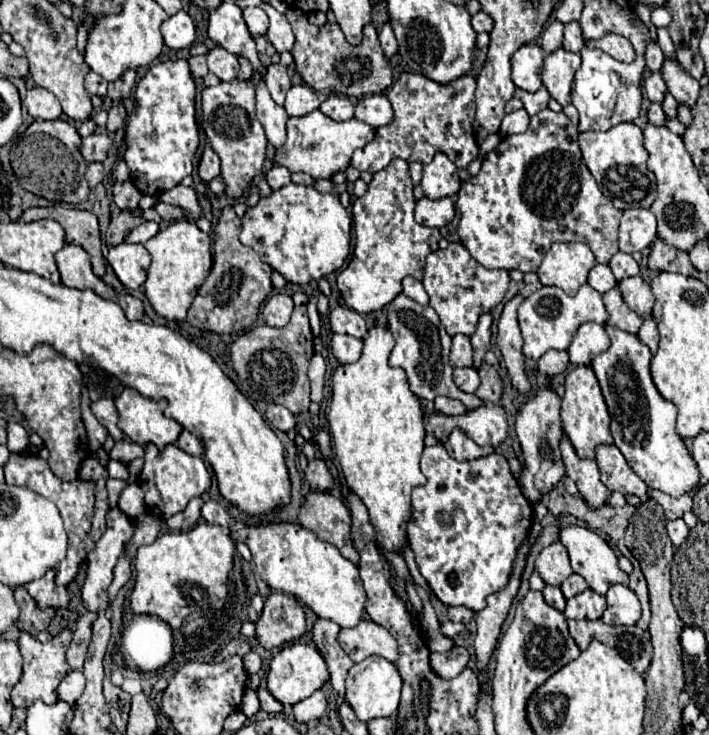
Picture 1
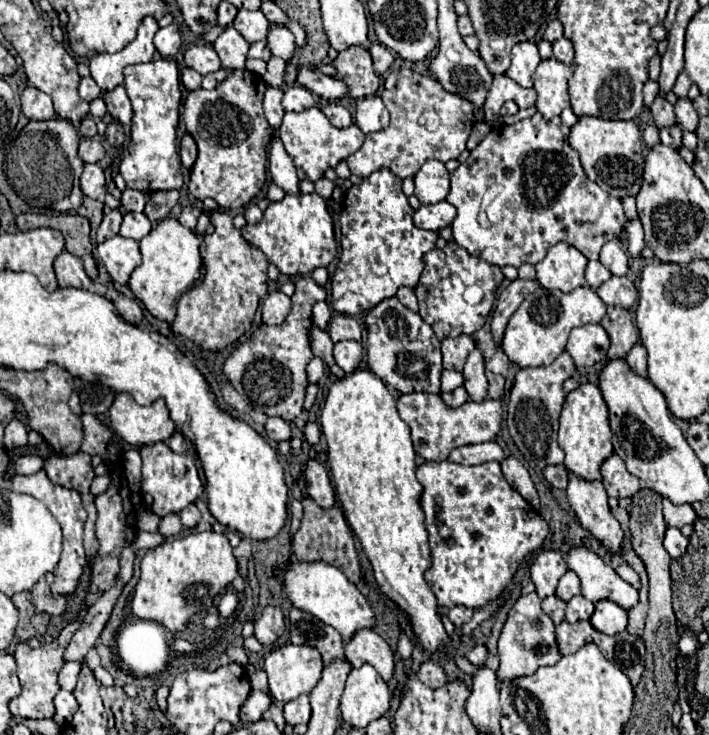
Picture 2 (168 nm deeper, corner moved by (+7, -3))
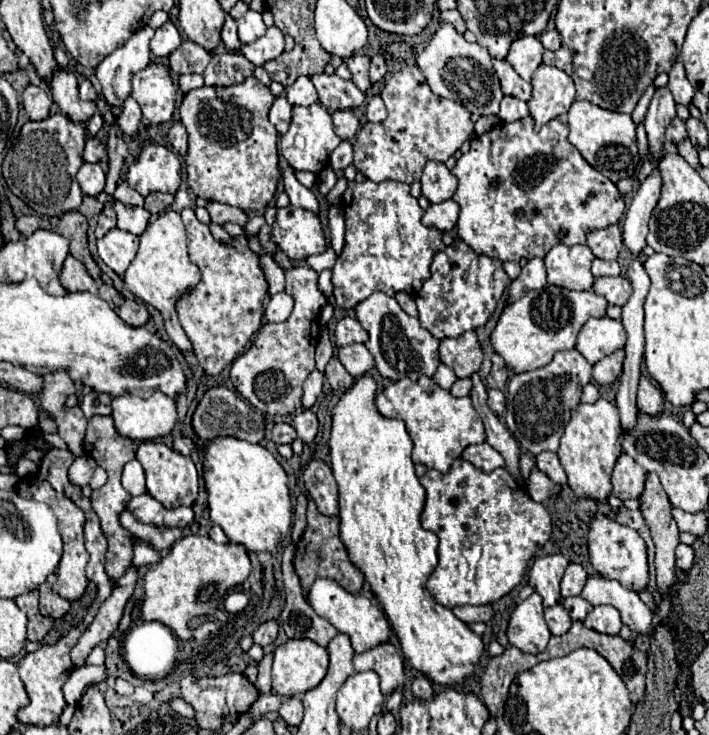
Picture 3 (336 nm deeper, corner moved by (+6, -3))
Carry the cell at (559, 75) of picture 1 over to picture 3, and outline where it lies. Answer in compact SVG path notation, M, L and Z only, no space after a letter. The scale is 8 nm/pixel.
M541 64L531 78L533 94L527 102L529 114L535 120L535 128L539 130L549 120L565 114L575 102L575 86L569 74L559 70L557 66Z

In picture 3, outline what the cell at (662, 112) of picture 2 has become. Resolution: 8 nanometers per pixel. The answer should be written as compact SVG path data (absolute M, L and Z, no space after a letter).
M675 118L675 120L673 120L673 124L667 128L667 140L669 140L669 142L673 142L673 144L679 144L679 142L681 142L681 140L685 140L685 138L687 138L685 124L683 124L683 120Z

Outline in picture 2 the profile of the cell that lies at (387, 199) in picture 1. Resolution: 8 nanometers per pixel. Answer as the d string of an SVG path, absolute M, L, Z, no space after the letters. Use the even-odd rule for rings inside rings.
M382 168L368 178L364 178L358 186L352 186L344 196L344 212L340 216L342 224L342 254L338 258L336 272L332 276L332 298L330 304L340 314L362 314L372 310L376 304L380 304L384 298L396 296L396 290L400 286L414 288L418 284L418 278L424 270L422 256L434 248L438 234L430 230L420 230L412 224L412 208L408 204L408 198L402 192L402 178L398 178L392 170ZM376 268L382 268L382 272L376 274Z

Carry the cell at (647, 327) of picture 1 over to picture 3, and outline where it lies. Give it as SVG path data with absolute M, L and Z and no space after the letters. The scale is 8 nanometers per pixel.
M641 378L641 382L639 382L637 406L639 406L639 412L645 414L645 416L659 416L659 414L663 414L663 396L651 384L651 380L647 380L647 378Z

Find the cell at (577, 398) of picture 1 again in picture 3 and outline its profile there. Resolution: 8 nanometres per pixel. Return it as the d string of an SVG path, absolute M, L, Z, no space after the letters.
M599 398L595 404L579 404L573 410L573 418L565 426L557 454L565 468L567 484L579 498L593 498L605 504L607 498L611 496L609 478L619 454L623 452L619 434L621 426L617 416L617 406L607 402L605 398Z

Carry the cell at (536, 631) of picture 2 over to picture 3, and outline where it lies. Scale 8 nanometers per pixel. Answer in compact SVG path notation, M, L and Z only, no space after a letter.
M537 592L513 610L507 636L511 646L529 654L537 654L547 648L551 632L543 620L543 604Z

